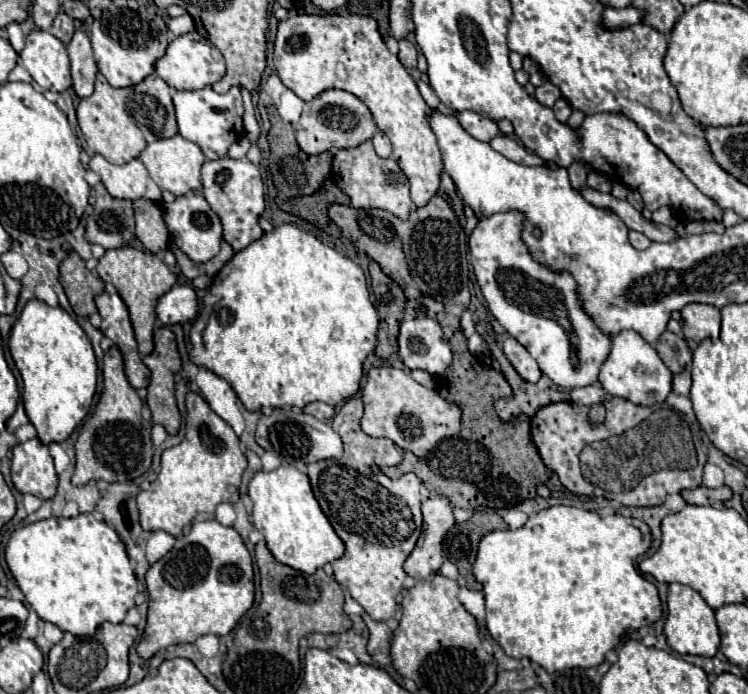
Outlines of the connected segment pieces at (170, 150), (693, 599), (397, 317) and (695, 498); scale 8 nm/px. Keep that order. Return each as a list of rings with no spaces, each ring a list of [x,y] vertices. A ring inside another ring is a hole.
[[[174,135],[174,137],[170,137],[170,139],[160,139],[160,141],[150,143],[150,145],[142,151],[140,161],[146,165],[152,181],[154,181],[160,189],[166,189],[166,191],[170,191],[170,193],[174,193],[174,195],[186,195],[186,193],[196,191],[198,187],[202,187],[200,167],[202,167],[202,163],[206,161],[206,157],[204,157],[202,149],[200,149],[196,143],[192,143],[192,141],[188,141],[188,139],[180,137],[180,135]]]
[[[672,583],[668,589],[668,619],[664,625],[664,633],[666,633],[668,645],[680,655],[714,657],[720,647],[720,633],[714,619],[714,611],[706,605],[700,593],[680,583]]]
[[[370,261],[370,279],[374,291],[374,305],[380,315],[380,331],[378,331],[378,347],[376,355],[380,359],[392,361],[398,353],[398,333],[404,317],[406,297],[400,285],[392,281],[376,261]]]
[[[700,485],[698,489],[684,489],[680,495],[684,497],[686,503],[692,503],[692,505],[716,505],[716,503],[728,501],[732,497],[732,491],[728,487],[710,489]]]

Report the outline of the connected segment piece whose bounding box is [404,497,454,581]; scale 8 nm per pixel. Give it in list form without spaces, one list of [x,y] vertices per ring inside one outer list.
[[[428,497],[421,503],[423,516],[422,533],[404,563],[406,575],[422,581],[434,575],[444,563],[442,539],[454,527],[452,505],[446,497]]]

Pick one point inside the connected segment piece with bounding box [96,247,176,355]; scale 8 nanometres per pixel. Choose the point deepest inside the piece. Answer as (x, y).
(140, 277)

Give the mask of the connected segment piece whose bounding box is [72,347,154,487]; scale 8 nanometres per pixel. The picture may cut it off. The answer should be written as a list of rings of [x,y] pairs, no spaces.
[[[110,347],[104,355],[104,391],[96,405],[96,411],[84,423],[76,441],[76,471],[72,477],[74,485],[86,485],[96,479],[108,483],[140,479],[152,465],[152,421],[142,417],[142,399],[136,389],[128,383],[124,373],[124,359],[118,347]]]

